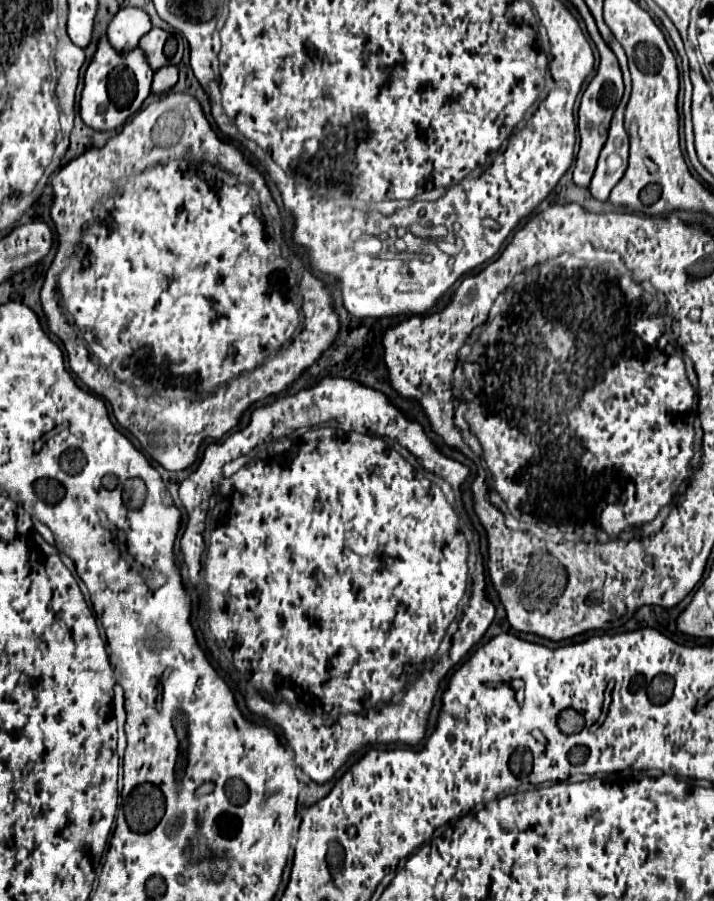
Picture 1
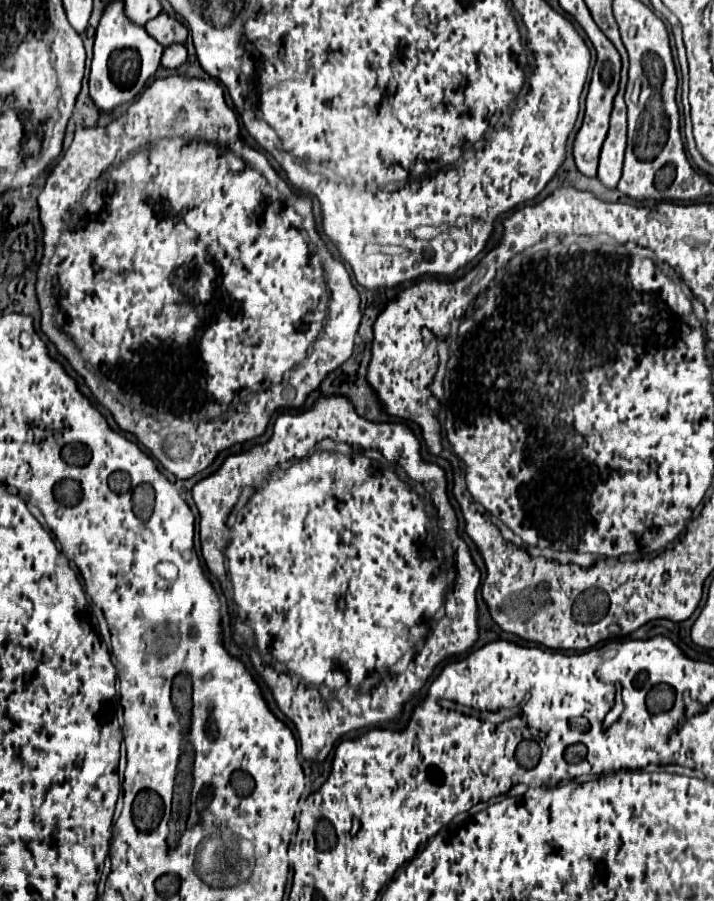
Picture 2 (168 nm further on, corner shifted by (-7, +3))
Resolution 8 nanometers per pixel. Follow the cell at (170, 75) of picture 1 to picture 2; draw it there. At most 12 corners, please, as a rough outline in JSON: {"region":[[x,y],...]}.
{"region":[[183,44],[165,48],[161,64],[167,70],[177,70],[187,60]]}

